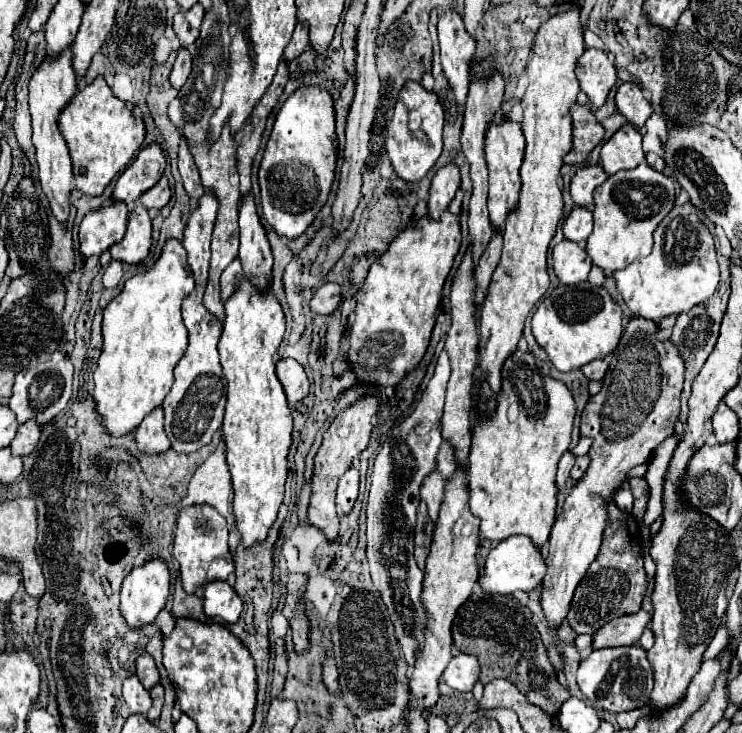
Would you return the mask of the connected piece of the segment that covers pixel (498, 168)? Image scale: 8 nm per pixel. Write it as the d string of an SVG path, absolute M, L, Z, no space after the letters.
M502 117L500 123L490 123L488 131L486 131L486 143L484 143L484 151L486 151L486 163L488 163L488 211L490 211L490 219L492 219L492 227L494 229L502 229L502 223L508 215L508 211L512 211L518 203L518 191L520 191L520 165L522 165L522 157L524 157L524 135L518 123L514 123L512 119Z

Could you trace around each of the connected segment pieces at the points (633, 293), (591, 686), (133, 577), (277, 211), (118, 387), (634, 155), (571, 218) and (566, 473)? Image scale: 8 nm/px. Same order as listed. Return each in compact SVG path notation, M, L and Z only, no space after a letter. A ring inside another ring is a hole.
M686 203L682 207L674 207L658 225L654 231L654 247L648 257L636 259L630 267L622 271L614 271L614 281L616 289L622 295L624 303L636 317L644 317L650 321L660 321L662 317L678 315L684 311L690 311L694 305L708 301L720 281L720 269L716 261L716 249L714 249L714 239L706 225L696 217L696 207L692 203Z
M640 645L596 649L588 655L588 659L582 659L576 677L584 697L596 707L610 713L632 711L648 705L654 689L654 669L646 657L646 649L642 649Z
M162 557L148 559L144 565L134 567L120 591L120 607L130 627L152 623L160 609L166 605L170 593L170 569Z
M300 87L278 111L258 177L264 217L280 237L298 239L324 207L336 177L336 139L332 99L322 87Z
M168 239L154 267L140 277L130 277L120 295L104 309L104 345L94 371L96 387L92 397L110 435L118 437L134 431L170 391L174 367L188 347L188 331L180 309L194 287L196 281L182 241Z
M624 125L620 127L600 151L600 165L606 175L614 175L622 169L634 169L646 159L642 149L642 135L636 127Z
M574 207L574 211L564 221L564 237L574 243L584 243L594 229L594 217L590 209Z
M566 451L566 453L562 455L562 459L560 459L560 463L558 463L558 473L556 473L556 487L558 487L558 491L564 489L566 479L570 477L570 469L572 469L574 461L576 461L576 457L574 457L570 451Z

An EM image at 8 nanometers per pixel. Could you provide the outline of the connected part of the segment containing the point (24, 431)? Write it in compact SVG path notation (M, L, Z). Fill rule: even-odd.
M30 419L28 423L20 425L18 435L16 435L14 441L10 443L10 449L12 449L14 455L24 457L24 455L28 455L28 453L36 447L38 439L40 439L40 427L38 427L36 419Z

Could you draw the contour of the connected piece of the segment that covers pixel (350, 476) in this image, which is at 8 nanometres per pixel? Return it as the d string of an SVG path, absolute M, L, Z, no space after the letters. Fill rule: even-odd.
M350 467L338 483L338 497L336 497L338 515L346 515L354 509L358 493L360 493L360 471L358 467Z

